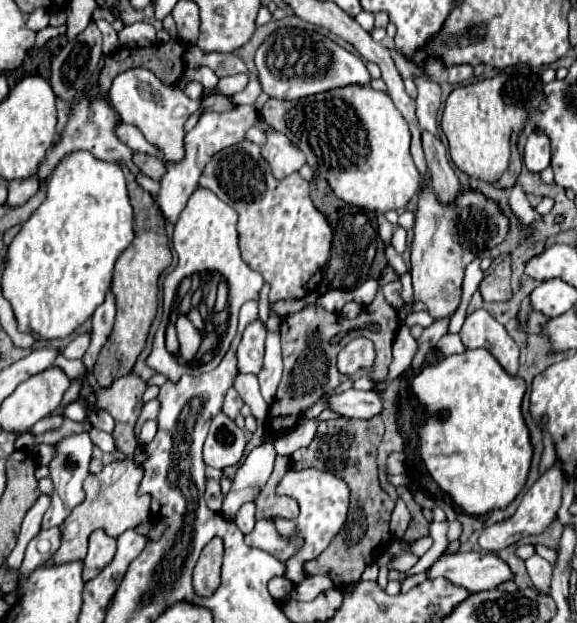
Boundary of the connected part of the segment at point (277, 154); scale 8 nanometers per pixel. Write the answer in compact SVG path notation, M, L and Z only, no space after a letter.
M257 119L255 125L261 127L267 135L267 141L261 147L261 155L271 165L273 175L277 179L287 177L305 165L305 153L295 143L291 143L287 135L281 135L279 131L269 129L269 125L263 119Z

